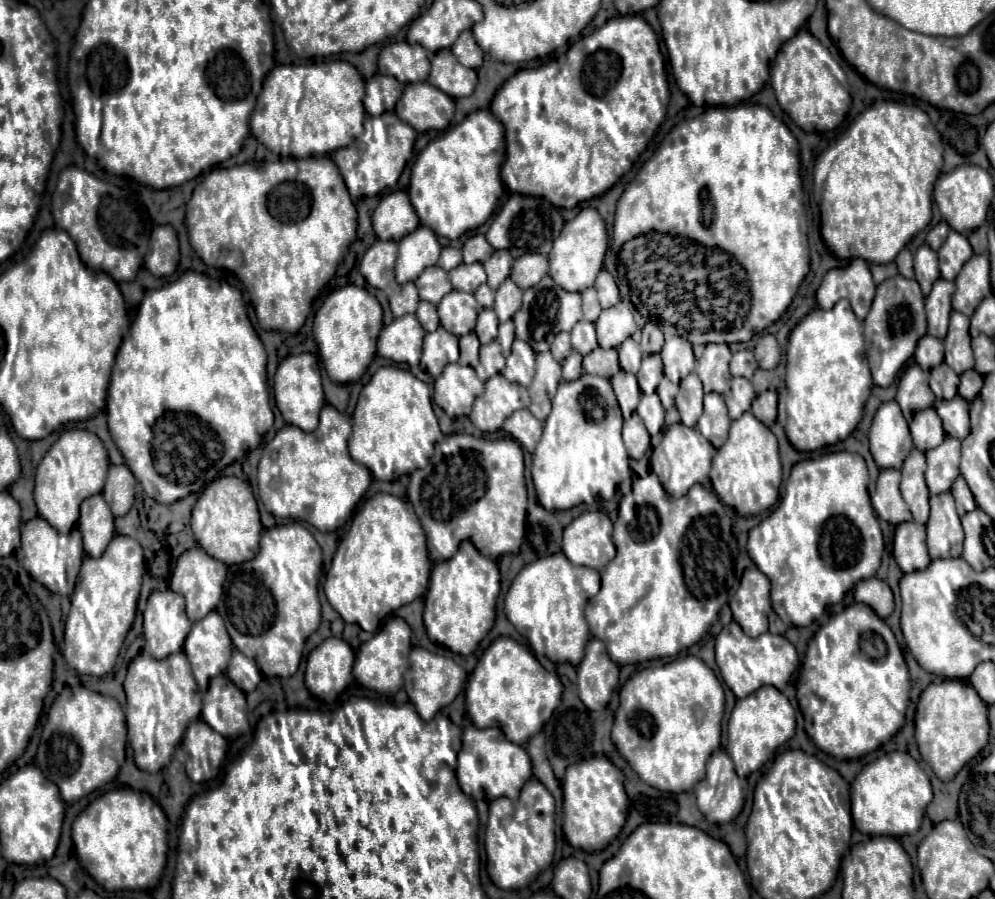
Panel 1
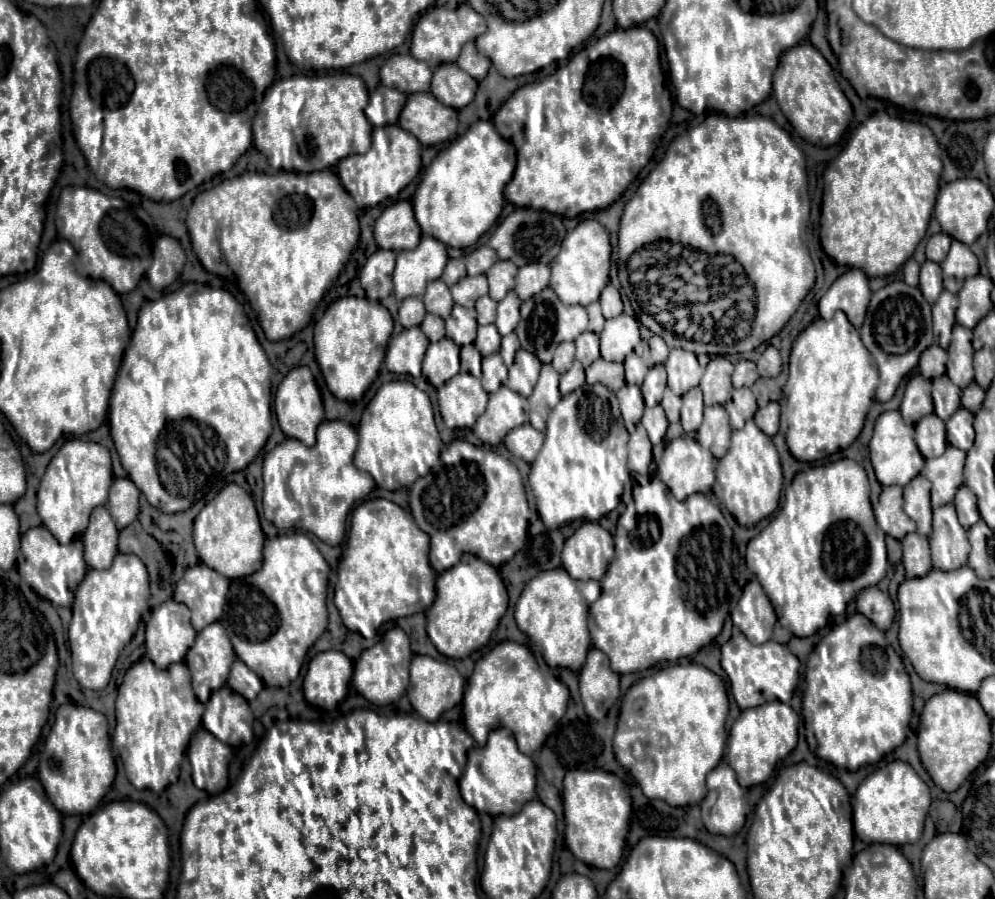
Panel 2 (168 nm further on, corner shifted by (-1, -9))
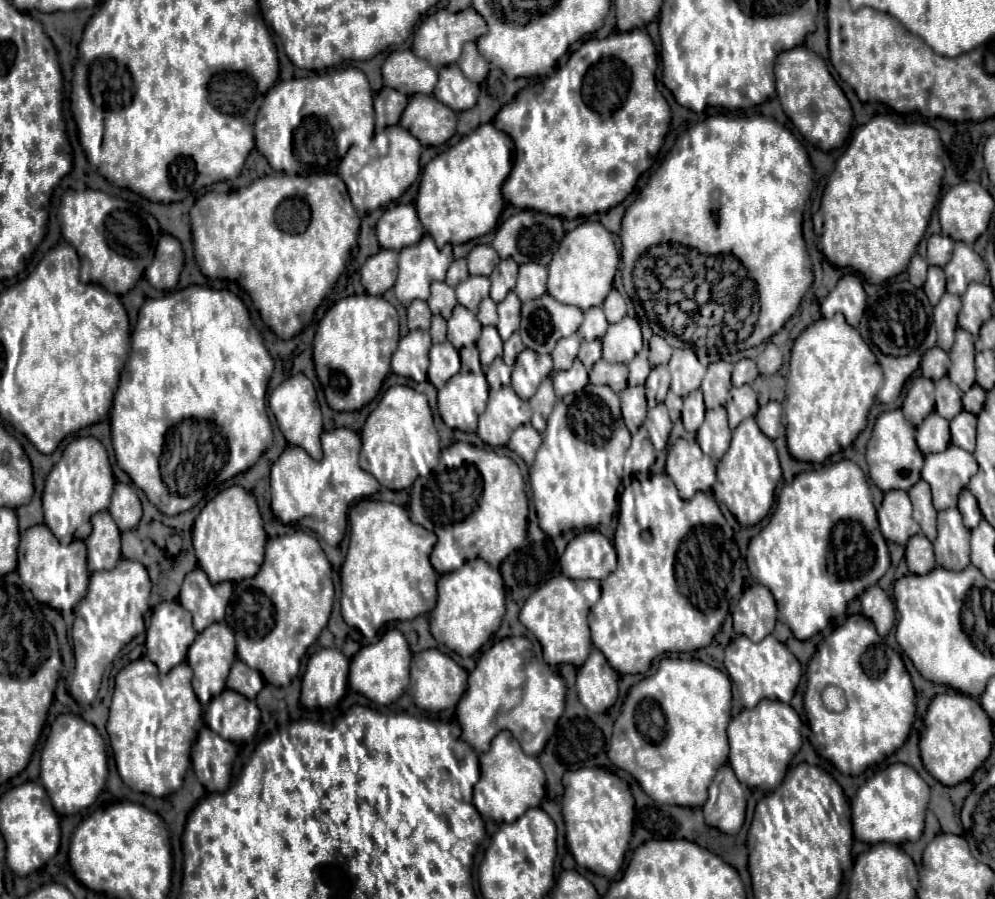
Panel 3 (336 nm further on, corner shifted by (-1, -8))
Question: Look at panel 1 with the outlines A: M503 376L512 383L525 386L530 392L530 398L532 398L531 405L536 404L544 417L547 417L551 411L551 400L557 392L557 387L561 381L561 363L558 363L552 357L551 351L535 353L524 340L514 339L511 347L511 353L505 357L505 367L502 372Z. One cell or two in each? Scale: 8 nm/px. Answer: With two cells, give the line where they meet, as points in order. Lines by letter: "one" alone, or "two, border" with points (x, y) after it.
A: two, border (535, 353), (534, 374), (527, 387)

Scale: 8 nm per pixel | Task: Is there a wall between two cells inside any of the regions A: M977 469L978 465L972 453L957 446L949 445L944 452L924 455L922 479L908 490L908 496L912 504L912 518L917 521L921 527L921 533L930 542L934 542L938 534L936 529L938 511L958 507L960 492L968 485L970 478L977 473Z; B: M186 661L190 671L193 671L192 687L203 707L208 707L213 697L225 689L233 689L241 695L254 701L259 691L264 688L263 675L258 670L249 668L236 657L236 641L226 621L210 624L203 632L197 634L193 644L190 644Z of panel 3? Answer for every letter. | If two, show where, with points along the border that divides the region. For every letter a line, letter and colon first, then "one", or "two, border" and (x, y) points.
A: two, border (922, 478), (930, 488), (931, 503), (937, 511)
B: two, border (236, 659), (231, 664), (225, 681), (226, 688)

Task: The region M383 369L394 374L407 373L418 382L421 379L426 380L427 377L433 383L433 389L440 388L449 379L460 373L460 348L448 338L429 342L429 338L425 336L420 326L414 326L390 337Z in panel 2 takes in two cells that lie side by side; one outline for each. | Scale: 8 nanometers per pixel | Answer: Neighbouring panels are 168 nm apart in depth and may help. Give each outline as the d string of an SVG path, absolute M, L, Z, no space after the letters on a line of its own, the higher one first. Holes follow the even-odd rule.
M420 326L404 329L402 333L390 337L383 369L394 374L407 373L421 381L422 362L429 345L429 338Z
M448 338L430 342L422 362L423 379L440 388L460 373L460 348Z

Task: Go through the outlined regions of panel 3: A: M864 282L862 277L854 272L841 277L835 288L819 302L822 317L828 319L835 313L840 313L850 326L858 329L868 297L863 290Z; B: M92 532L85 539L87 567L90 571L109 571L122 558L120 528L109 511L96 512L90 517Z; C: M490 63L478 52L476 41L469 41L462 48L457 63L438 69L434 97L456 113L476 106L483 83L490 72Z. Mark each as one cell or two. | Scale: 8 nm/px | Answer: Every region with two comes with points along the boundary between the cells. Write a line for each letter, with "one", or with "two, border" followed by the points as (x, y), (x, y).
A: one
B: one
C: two, border (457, 63), (462, 73), (468, 79), (479, 83)

